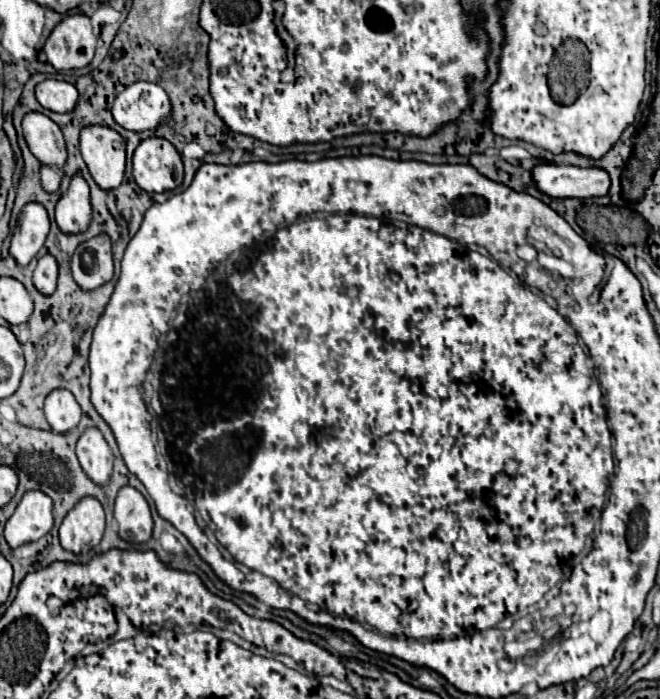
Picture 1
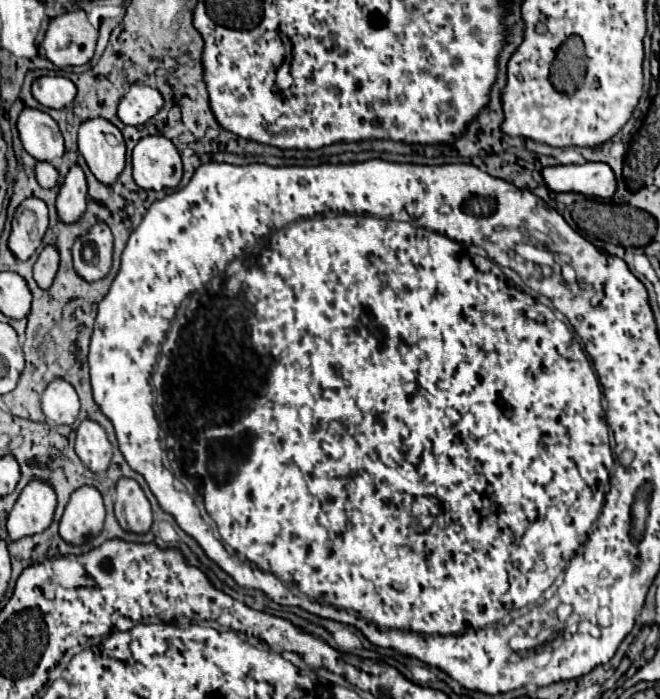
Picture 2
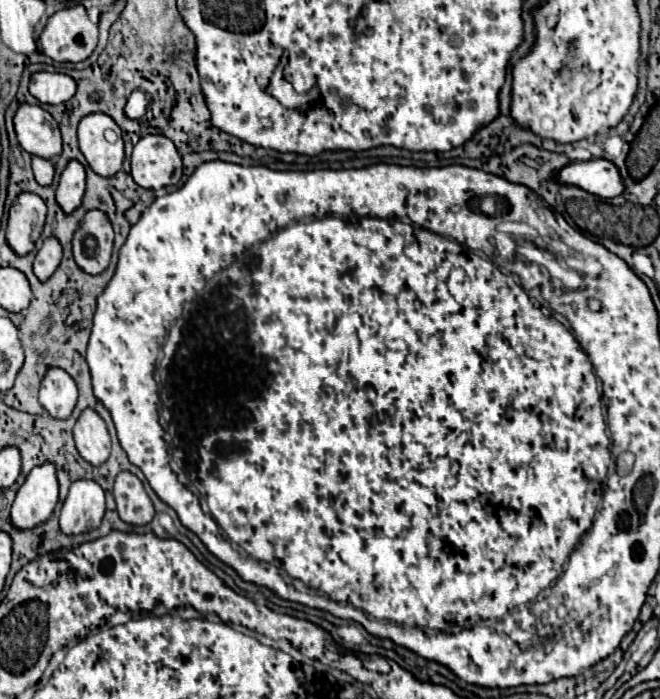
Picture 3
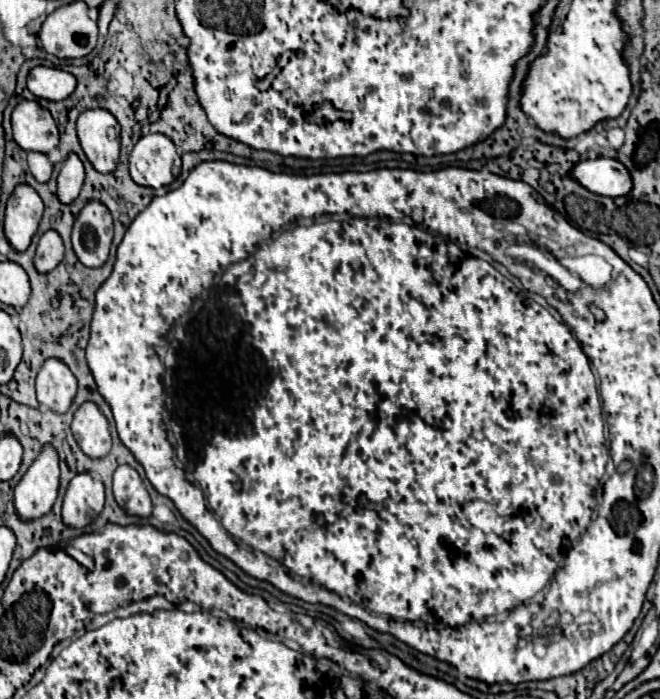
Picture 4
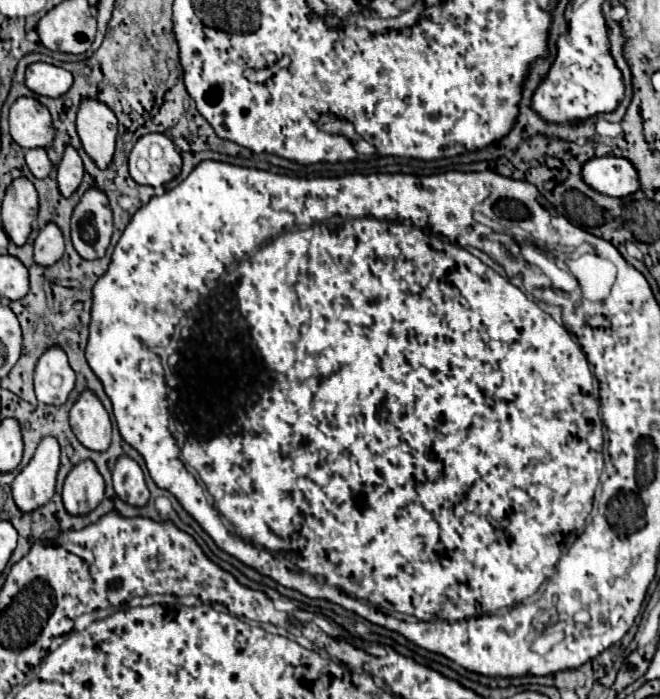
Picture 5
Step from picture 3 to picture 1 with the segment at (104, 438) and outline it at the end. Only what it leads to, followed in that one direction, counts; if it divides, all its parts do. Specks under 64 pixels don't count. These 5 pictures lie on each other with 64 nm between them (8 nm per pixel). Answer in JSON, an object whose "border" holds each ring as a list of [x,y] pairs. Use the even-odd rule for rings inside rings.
{"border":[[[86,428],[76,444],[76,456],[86,472],[86,476],[98,484],[106,486],[112,476],[112,450],[106,444],[102,432],[98,428]]]}

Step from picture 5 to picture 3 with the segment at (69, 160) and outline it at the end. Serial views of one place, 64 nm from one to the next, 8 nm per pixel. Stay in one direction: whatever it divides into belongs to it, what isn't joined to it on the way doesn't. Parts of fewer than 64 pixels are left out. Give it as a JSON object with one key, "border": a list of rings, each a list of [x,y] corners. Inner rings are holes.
{"border":[[[72,160],[62,172],[60,184],[56,190],[56,202],[64,210],[64,214],[72,214],[82,204],[84,190],[86,190],[84,166],[78,160]]]}

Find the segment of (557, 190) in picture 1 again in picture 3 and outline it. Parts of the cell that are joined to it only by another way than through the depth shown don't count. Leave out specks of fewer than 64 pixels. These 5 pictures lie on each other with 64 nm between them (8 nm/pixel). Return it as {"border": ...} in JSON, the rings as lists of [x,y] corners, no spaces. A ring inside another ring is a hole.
{"border":[[[608,160],[570,162],[556,172],[554,180],[564,186],[578,186],[600,198],[614,198],[624,190],[618,168]]]}

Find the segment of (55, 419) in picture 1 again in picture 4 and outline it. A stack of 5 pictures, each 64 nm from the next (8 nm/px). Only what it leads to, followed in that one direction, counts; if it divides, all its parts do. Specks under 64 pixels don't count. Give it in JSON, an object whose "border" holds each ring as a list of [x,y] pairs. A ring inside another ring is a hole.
{"border":[[[46,360],[36,378],[38,402],[56,414],[64,414],[76,396],[76,378],[60,360]]]}

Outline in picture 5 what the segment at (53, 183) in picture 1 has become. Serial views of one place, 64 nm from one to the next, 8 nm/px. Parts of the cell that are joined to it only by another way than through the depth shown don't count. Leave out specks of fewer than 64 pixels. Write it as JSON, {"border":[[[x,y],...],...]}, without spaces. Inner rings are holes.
{"border":[[[32,148],[26,152],[26,164],[36,178],[46,178],[52,170],[52,162],[46,156],[44,148]]]}

